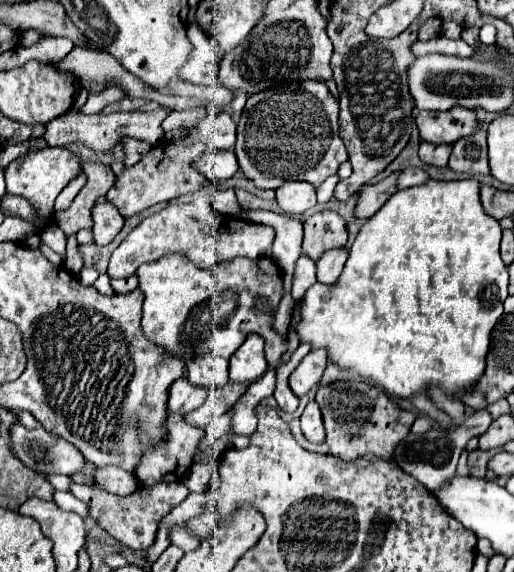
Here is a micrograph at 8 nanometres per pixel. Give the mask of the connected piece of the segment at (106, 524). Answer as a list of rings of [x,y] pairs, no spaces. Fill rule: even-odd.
[[[160,482],[160,484],[154,484],[152,488],[138,488],[134,494],[130,494],[126,498],[120,498],[120,500],[114,494],[108,494],[106,490],[102,490],[100,486],[72,484],[70,492],[78,500],[88,504],[90,518],[98,526],[102,526],[102,530],[106,530],[112,538],[116,538],[118,542],[122,542],[124,546],[128,546],[132,550],[150,548],[154,544],[154,538],[156,538],[158,522],[190,494],[190,490],[182,482],[172,482],[172,484]],[[118,502],[120,502],[120,506],[118,506]]]

